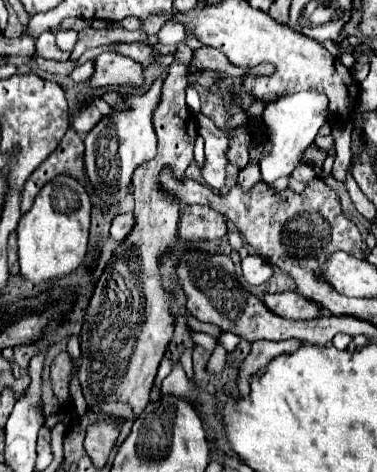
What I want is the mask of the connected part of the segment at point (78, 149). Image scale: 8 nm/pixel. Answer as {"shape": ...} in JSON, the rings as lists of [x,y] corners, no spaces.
{"shape":[[[67,130],[63,140],[59,142],[57,150],[29,176],[23,188],[23,198],[21,198],[21,214],[25,214],[33,206],[33,198],[41,190],[41,186],[57,176],[57,174],[71,174],[73,178],[77,176],[79,182],[87,184],[85,170],[83,170],[83,140],[75,130]]]}

